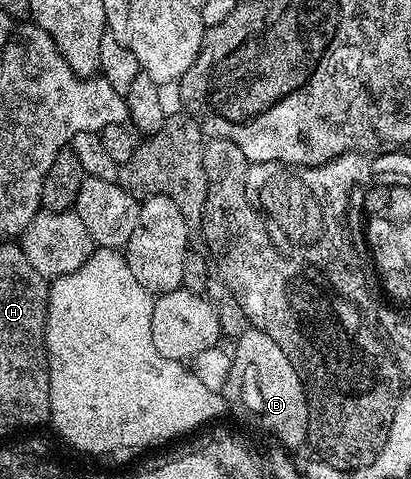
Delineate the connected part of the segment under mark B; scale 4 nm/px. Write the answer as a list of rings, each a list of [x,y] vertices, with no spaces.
[[[247,327],[233,342],[231,371],[227,377],[224,396],[229,412],[242,421],[263,429],[277,444],[296,451],[308,441],[308,403],[296,367],[288,363],[288,355],[280,351],[264,331]]]

